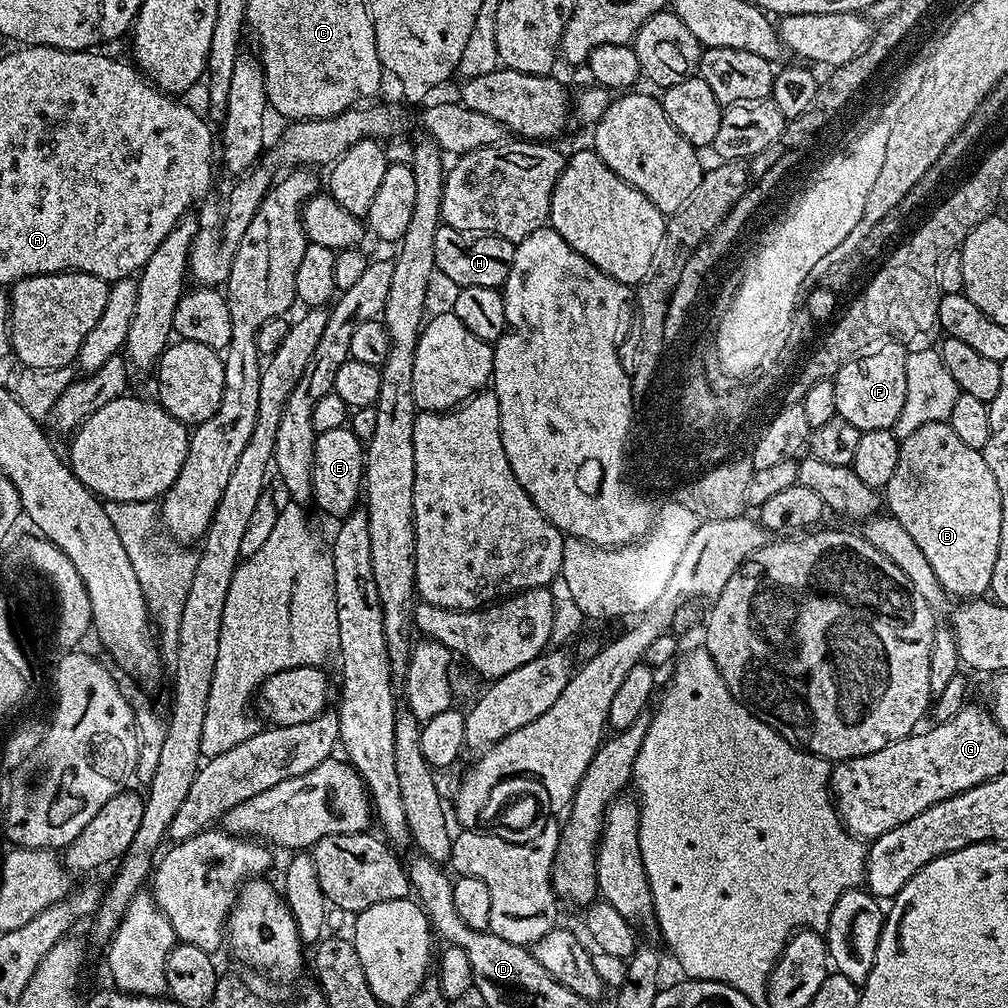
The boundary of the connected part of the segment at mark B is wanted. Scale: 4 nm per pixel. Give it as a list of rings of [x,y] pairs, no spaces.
[[[947,422],[918,426],[914,434],[900,441],[898,466],[886,489],[886,508],[902,522],[922,554],[926,554],[930,570],[934,570],[949,597],[980,598],[991,589],[1002,534],[1002,498],[998,494],[998,482],[994,482],[994,474],[990,474],[990,466],[986,466],[984,453],[964,445]]]

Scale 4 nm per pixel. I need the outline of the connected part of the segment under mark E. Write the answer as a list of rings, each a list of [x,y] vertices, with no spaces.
[[[343,426],[317,435],[313,456],[312,500],[326,515],[343,518],[361,503],[365,451],[365,445],[352,433],[351,427]]]

